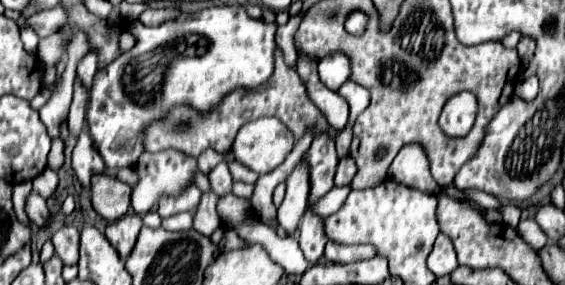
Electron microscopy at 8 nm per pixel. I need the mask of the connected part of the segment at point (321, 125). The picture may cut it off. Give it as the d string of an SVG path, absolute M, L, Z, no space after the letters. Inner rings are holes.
M279 48L275 50L274 59L274 75L270 75L270 79L268 79L268 83L264 83L264 87L256 87L256 91L232 91L216 107L212 107L212 111L208 111L206 115L198 115L194 111L190 111L188 115L182 115L182 113L172 109L166 117L148 123L144 129L144 149L148 153L156 153L156 151L162 151L166 147L172 147L172 149L184 151L186 155L194 155L194 157L198 157L206 149L214 149L218 153L228 153L238 129L244 123L258 119L258 115L274 115L280 121L284 121L290 127L290 131L294 133L296 141L306 131L312 131L314 137L326 133L328 137L336 139L338 131L326 121L324 113L308 99L308 91L306 91L300 75L296 73L294 67L286 65L284 55ZM180 119L188 119L190 129L176 131L174 125Z

